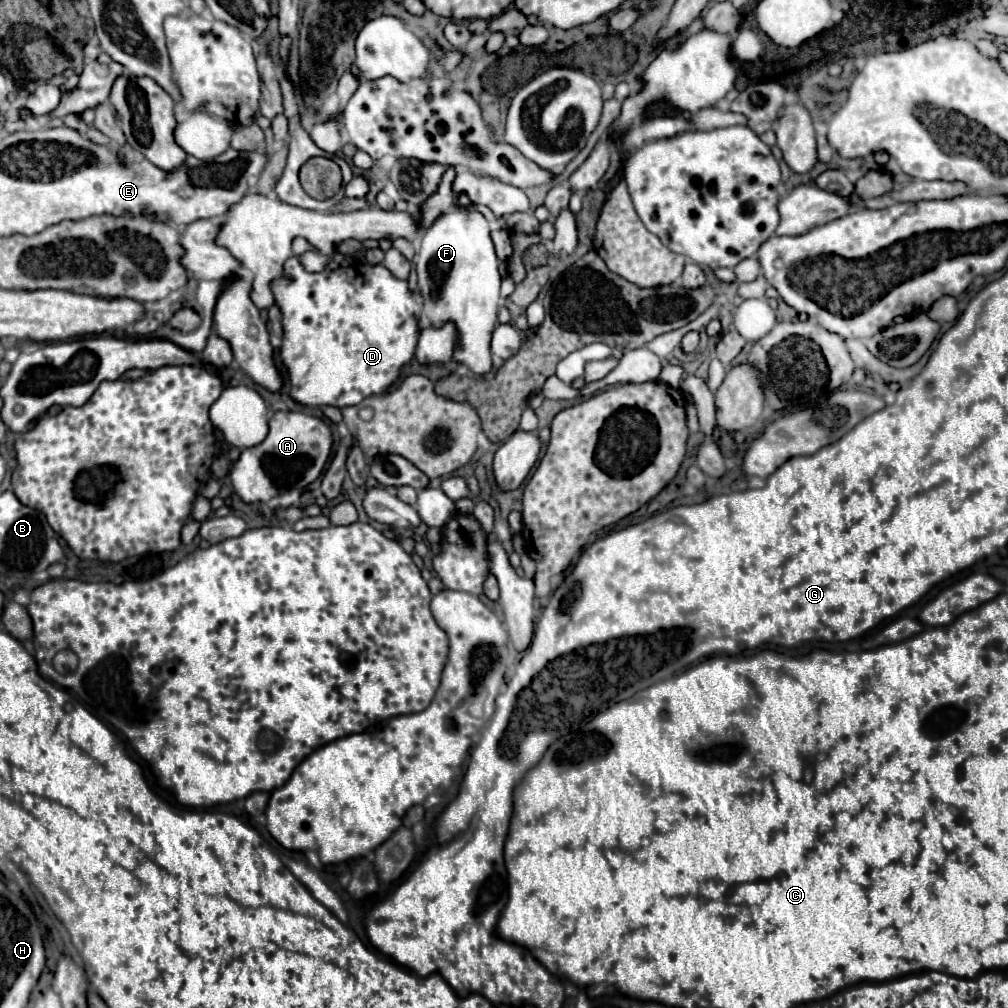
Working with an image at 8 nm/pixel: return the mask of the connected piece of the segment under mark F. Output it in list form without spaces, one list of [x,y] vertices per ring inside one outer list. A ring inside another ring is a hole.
[[[448,210],[428,226],[414,258],[418,290],[422,294],[422,314],[432,326],[440,326],[446,320],[456,324],[460,332],[460,348],[456,348],[454,360],[474,374],[486,374],[492,368],[488,336],[496,326],[500,308],[498,256],[490,232],[490,224],[482,212]]]

